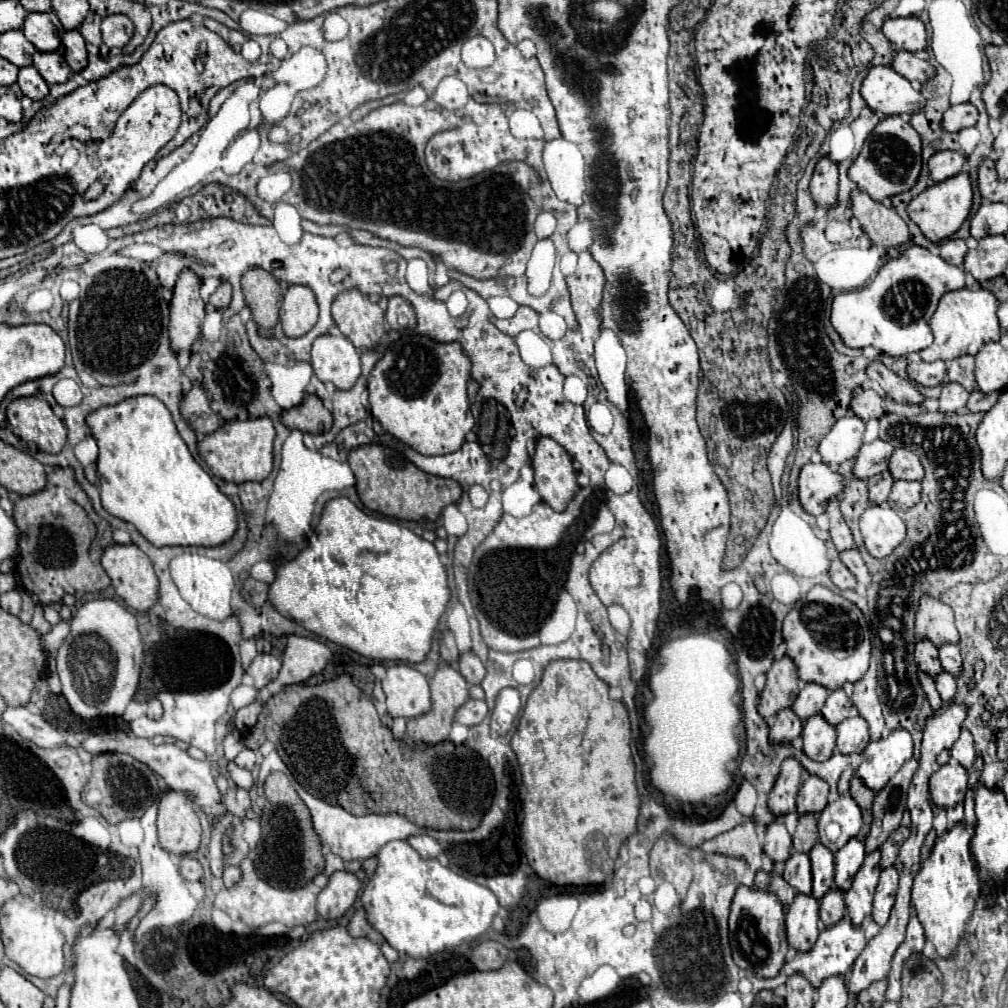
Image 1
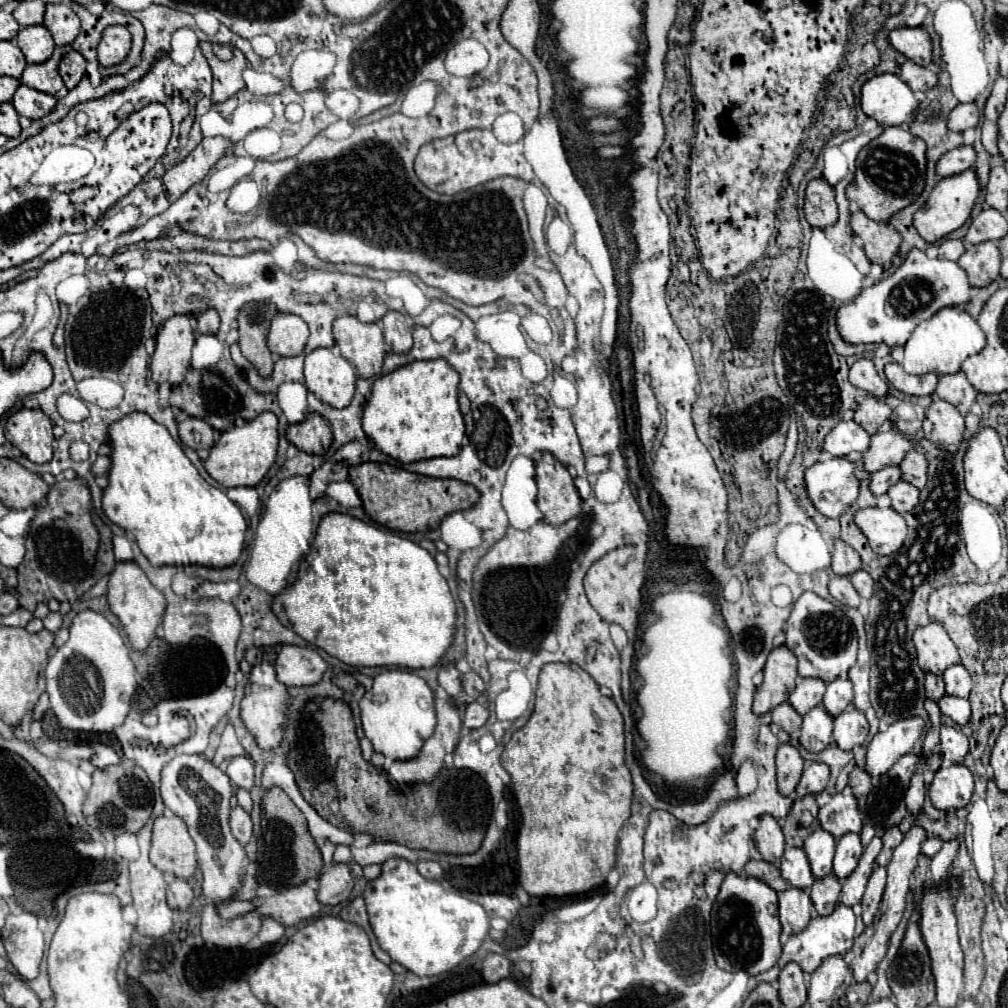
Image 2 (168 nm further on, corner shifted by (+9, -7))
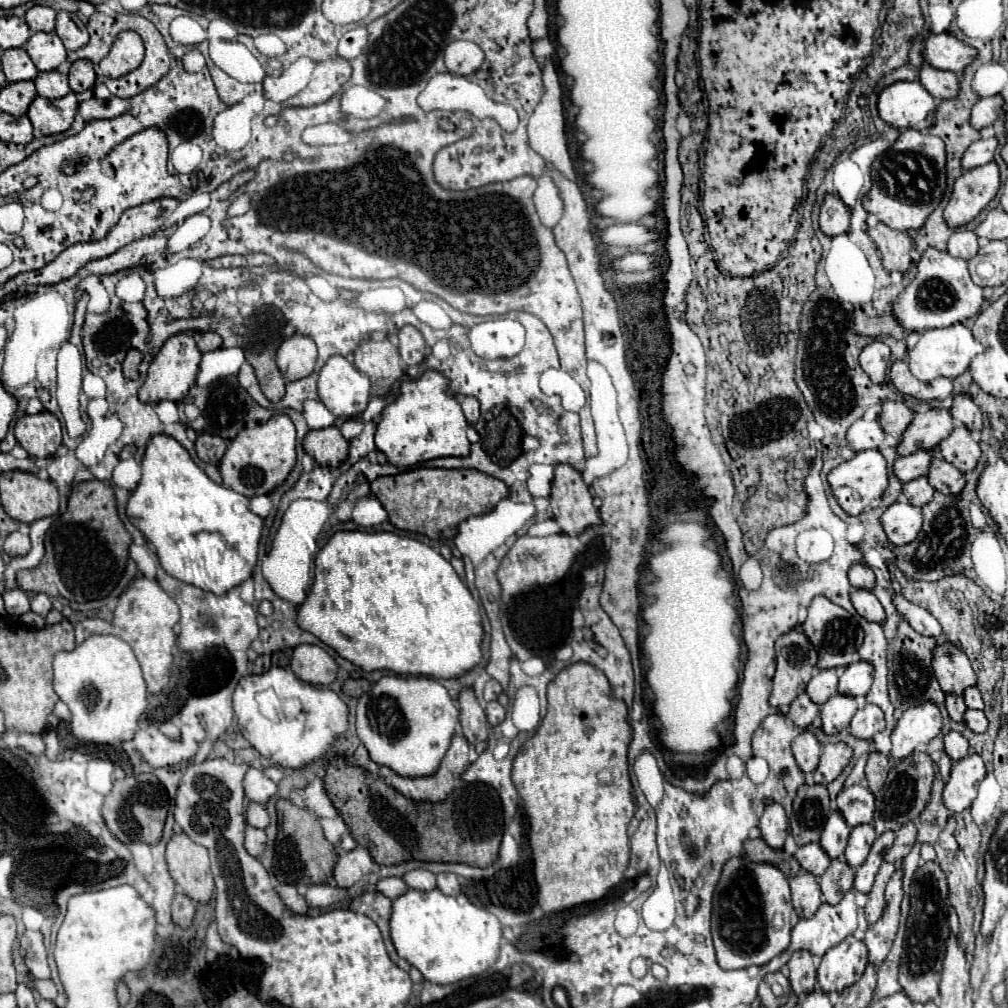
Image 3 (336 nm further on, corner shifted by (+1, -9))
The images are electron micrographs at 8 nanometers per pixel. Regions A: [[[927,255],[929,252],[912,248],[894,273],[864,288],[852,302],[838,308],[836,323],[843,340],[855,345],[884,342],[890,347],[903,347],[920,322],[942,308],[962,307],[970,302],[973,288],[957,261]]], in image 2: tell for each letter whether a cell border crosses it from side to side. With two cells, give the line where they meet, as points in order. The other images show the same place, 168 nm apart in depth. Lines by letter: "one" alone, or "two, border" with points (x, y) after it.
A: one

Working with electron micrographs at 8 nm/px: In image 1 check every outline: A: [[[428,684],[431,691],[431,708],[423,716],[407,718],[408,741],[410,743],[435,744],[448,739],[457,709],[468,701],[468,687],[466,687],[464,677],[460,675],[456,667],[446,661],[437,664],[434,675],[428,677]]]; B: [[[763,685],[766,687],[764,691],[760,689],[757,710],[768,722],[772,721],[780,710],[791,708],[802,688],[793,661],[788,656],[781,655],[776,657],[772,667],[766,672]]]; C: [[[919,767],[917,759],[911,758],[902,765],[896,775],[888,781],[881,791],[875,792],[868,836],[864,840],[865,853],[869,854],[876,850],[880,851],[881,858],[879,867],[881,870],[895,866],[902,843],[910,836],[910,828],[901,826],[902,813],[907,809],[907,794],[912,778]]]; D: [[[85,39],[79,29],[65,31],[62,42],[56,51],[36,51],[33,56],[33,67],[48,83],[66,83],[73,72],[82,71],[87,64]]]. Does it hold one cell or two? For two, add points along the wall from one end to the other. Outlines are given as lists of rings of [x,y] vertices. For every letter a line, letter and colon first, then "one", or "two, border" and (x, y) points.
A: one
B: one
C: two, border (900, 825), (880, 845), (879, 849)
D: two, border (57, 49), (57, 52), (73, 71)

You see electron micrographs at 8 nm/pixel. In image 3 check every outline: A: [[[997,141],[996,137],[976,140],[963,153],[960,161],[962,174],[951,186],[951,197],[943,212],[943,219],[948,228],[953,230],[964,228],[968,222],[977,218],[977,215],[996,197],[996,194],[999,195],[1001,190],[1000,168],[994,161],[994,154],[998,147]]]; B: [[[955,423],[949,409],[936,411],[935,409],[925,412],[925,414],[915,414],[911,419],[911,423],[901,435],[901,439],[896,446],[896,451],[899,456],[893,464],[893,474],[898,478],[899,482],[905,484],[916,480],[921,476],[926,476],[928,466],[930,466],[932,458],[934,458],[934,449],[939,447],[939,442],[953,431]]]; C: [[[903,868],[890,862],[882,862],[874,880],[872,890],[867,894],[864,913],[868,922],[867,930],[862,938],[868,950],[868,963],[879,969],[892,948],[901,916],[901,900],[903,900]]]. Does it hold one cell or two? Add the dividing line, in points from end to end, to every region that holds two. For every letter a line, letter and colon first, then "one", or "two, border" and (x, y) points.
A: two, border (993, 161), (988, 161), (982, 165), (962, 171)
B: two, border (933, 451), (919, 449), (907, 455), (899, 456)
C: two, border (896, 866), (885, 886), (884, 910), (873, 923), (868, 925)

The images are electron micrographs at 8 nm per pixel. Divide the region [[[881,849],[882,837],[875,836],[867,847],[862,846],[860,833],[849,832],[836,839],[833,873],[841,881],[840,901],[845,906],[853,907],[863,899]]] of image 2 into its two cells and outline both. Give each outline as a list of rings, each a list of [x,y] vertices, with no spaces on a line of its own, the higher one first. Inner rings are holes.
[[[849,832],[836,839],[833,873],[840,881],[855,870],[863,852],[860,833]]]
[[[875,836],[867,844],[867,847],[864,847],[864,852],[855,870],[841,881],[840,901],[845,906],[853,907],[863,899],[867,881],[876,867],[876,858],[881,849],[883,849],[882,837]]]

